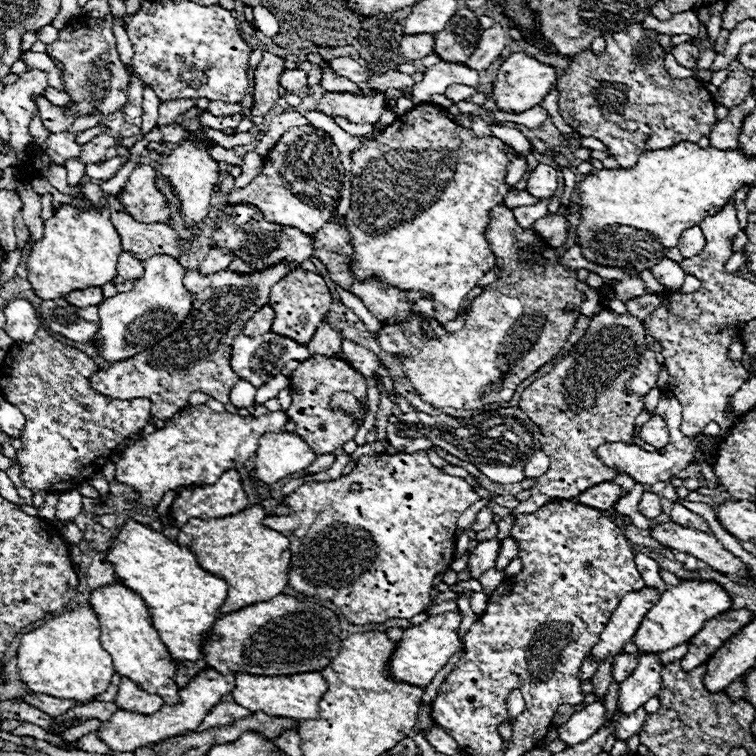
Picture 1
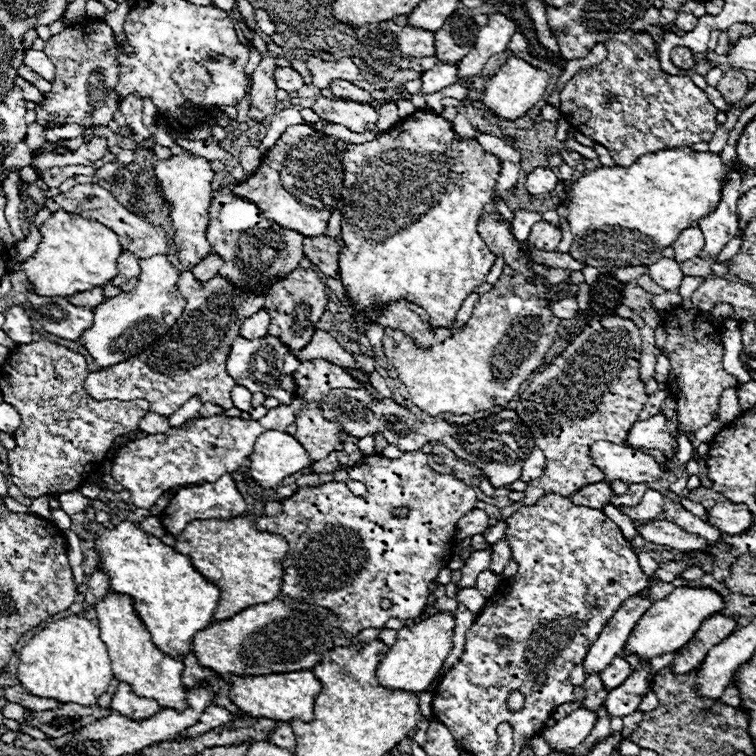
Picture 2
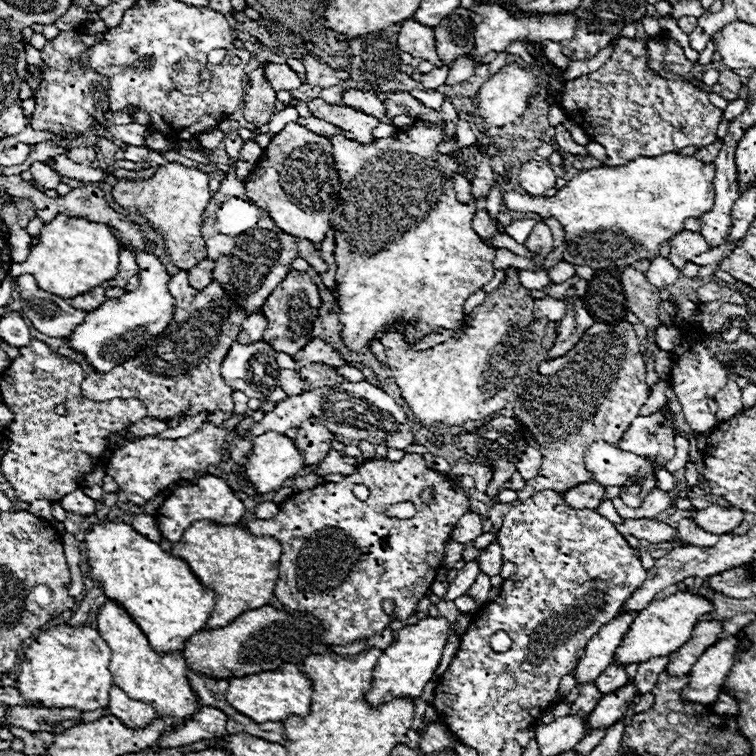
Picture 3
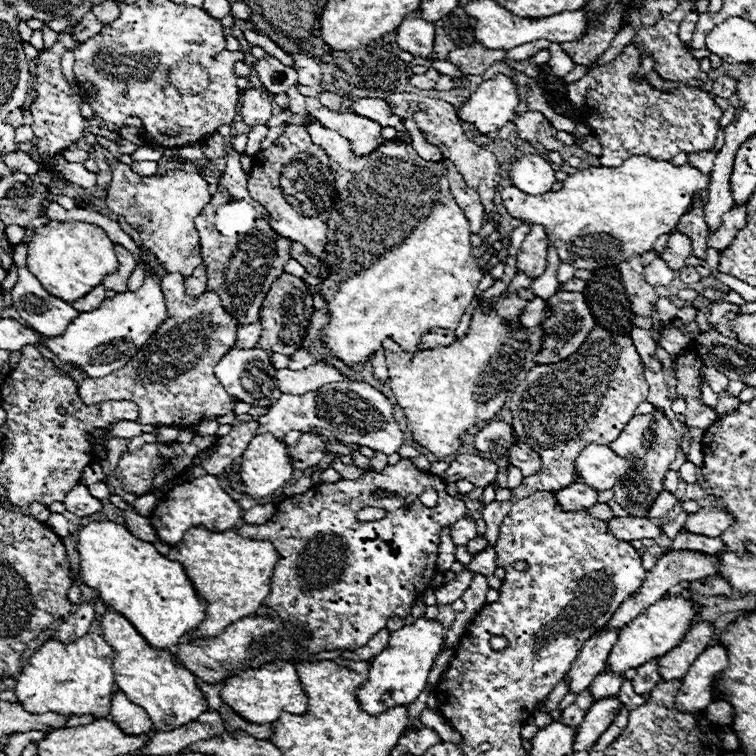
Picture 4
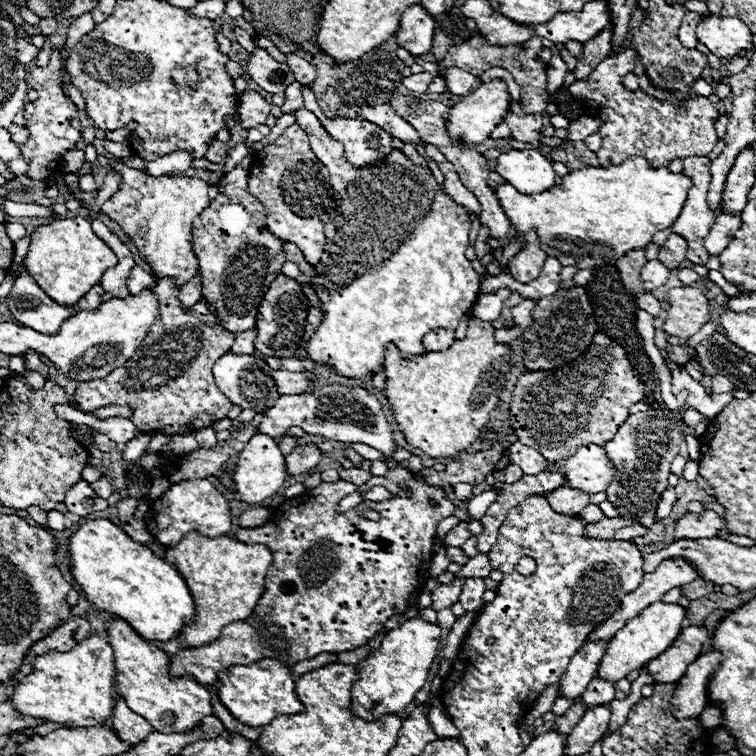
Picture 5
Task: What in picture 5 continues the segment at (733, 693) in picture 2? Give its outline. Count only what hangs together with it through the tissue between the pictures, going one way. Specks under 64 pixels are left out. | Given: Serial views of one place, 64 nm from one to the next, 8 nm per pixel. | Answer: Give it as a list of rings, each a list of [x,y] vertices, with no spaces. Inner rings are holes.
[[[708,704],[704,712],[700,714],[700,722],[704,728],[716,728],[722,724],[722,708],[716,704]]]

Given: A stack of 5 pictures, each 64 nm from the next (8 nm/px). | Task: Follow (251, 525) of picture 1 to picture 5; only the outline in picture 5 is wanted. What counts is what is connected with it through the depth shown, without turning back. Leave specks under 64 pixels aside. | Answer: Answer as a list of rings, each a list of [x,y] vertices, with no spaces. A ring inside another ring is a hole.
[[[188,532],[180,544],[166,550],[164,558],[176,564],[198,606],[196,622],[184,626],[182,630],[188,646],[202,646],[212,642],[220,636],[224,626],[250,618],[260,596],[264,594],[266,572],[274,560],[270,548],[264,544],[244,544],[234,536],[208,538],[198,532]]]

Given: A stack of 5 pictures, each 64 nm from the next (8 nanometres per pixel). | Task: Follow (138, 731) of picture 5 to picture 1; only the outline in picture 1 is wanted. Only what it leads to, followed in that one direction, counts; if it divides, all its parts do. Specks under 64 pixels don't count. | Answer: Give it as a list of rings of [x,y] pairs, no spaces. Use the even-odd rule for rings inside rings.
[[[128,678],[120,680],[120,690],[116,694],[116,704],[120,704],[122,710],[128,712],[144,712],[152,714],[162,708],[164,700],[158,694],[150,694],[142,690],[136,682],[130,682]]]

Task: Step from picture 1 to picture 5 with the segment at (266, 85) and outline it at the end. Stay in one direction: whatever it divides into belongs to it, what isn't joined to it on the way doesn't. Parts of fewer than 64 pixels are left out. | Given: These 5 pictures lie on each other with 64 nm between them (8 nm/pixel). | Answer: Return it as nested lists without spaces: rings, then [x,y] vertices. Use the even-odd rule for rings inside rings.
[[[248,90],[240,94],[238,100],[238,116],[244,128],[254,128],[258,124],[266,124],[266,118],[270,114],[270,102],[260,96],[254,90]]]

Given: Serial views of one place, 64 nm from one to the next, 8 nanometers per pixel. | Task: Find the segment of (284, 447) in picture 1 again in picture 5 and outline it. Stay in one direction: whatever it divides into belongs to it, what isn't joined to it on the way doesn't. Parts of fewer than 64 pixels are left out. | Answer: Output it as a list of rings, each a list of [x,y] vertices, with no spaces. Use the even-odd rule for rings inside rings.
[[[254,434],[244,446],[244,450],[238,454],[238,468],[234,472],[238,500],[248,502],[248,504],[260,504],[262,500],[276,494],[286,482],[286,478],[288,478],[286,458],[280,452],[280,446],[276,444],[276,440],[266,434]]]

